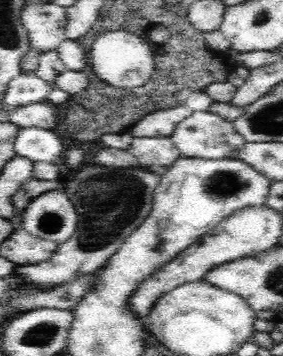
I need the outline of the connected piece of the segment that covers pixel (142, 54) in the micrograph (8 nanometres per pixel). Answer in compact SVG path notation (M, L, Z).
M109 31L101 35L92 44L89 51L89 63L105 83L113 87L125 87L125 89L141 87L143 83L149 81L153 71L153 57L149 53L149 45L141 37L129 31Z

